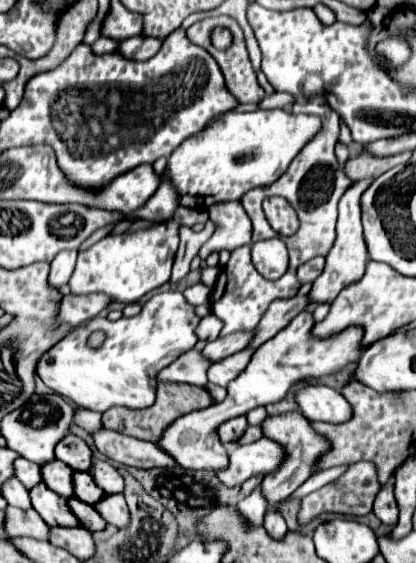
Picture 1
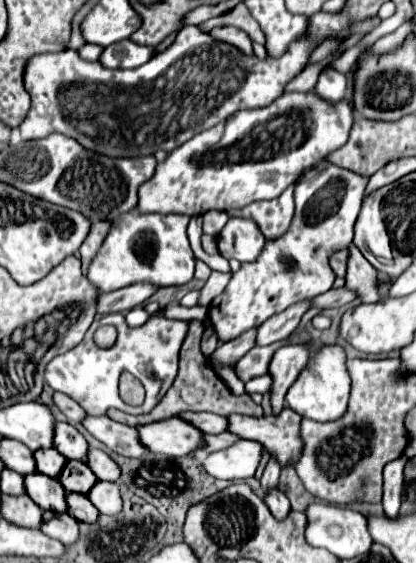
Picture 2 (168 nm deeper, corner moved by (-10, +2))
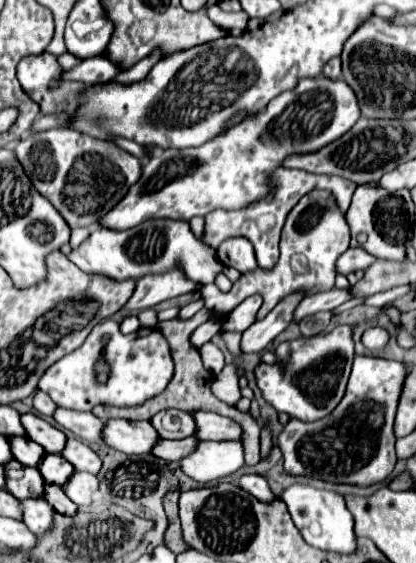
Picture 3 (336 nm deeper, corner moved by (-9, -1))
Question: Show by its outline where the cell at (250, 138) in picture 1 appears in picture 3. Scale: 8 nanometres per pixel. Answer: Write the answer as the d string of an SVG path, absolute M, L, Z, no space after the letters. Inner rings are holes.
M305 78L295 90L273 98L265 110L251 114L197 148L163 150L161 156L155 152L143 166L139 182L129 188L125 200L101 218L101 224L127 230L151 218L191 220L217 208L247 208L253 200L271 192L271 176L283 166L285 158L321 150L349 132L359 116L357 98L343 80Z

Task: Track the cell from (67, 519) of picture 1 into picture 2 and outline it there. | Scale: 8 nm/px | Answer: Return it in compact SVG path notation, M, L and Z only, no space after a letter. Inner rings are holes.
M30 473L24 477L26 495L42 509L66 513L66 491L58 485L58 479L46 477L42 473Z

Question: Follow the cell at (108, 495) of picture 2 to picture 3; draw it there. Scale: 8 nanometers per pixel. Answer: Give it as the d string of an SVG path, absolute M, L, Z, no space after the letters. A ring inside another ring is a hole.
M75 472L63 490L77 506L89 506L93 502L93 492L99 490L99 478L87 472Z

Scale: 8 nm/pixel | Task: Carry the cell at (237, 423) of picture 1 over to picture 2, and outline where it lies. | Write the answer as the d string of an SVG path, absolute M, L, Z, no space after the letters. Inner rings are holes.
M184 411L178 413L178 417L190 425L194 425L202 433L222 433L226 431L226 417L214 415L214 413L194 413L194 411Z

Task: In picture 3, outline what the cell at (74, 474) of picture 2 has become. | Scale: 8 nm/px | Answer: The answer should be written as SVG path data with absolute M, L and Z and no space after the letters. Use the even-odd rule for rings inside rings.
M47 454L43 458L43 462L39 464L39 472L45 478L45 482L57 484L57 486L63 486L65 480L69 480L69 476L73 476L73 470L75 470L73 464L69 464L61 454L57 454L57 456Z

